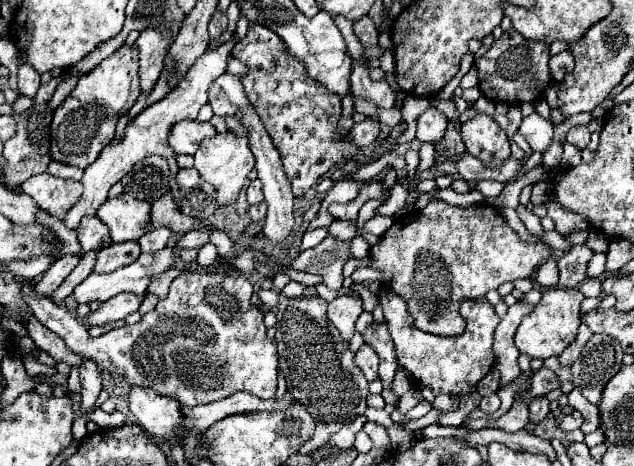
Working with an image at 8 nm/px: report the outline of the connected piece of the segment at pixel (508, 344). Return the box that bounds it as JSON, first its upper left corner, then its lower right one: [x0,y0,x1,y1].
[493,304,531,388]

